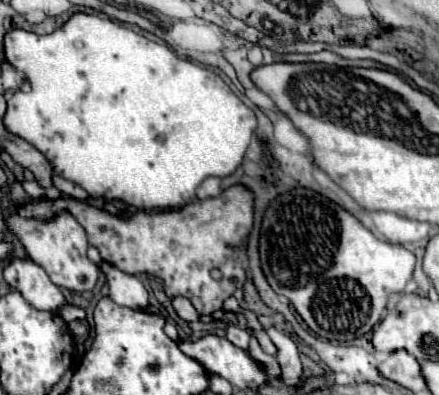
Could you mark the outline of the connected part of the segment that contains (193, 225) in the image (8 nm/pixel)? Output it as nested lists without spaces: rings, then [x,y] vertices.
[[[231,185],[219,197],[197,199],[181,211],[137,211],[127,219],[73,197],[35,199],[17,209],[19,215],[39,221],[49,221],[61,211],[69,211],[83,225],[89,245],[99,249],[103,261],[131,275],[149,273],[163,279],[169,299],[187,297],[201,315],[221,309],[223,301],[235,289],[245,287],[247,275],[243,263],[255,215],[255,195],[245,185]]]

